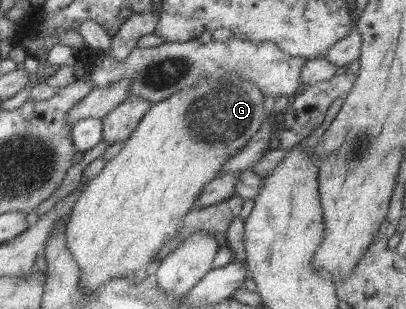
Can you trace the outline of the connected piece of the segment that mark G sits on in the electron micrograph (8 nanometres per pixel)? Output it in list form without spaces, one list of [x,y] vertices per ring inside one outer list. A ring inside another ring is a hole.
[[[228,71],[216,80],[214,80],[214,78],[198,79],[195,85],[181,88],[168,98],[151,104],[151,107],[148,108],[144,116],[140,118],[136,128],[130,133],[130,136],[122,142],[122,147],[118,153],[116,153],[114,157],[107,159],[100,173],[86,182],[85,187],[79,192],[78,198],[72,205],[67,223],[65,224],[65,239],[69,253],[79,268],[78,284],[81,286],[81,291],[87,293],[96,290],[102,283],[114,277],[122,277],[123,279],[128,279],[130,282],[139,281],[146,276],[146,273],[148,273],[150,269],[153,269],[157,265],[160,258],[155,258],[156,251],[160,248],[161,244],[170,240],[177,233],[178,227],[181,228],[185,212],[193,208],[193,200],[198,196],[202,187],[209,180],[220,175],[220,170],[222,170],[221,164],[224,160],[230,155],[234,155],[260,128],[260,125],[268,114],[262,107],[263,99],[264,96],[260,92],[260,89],[252,81],[247,81],[239,77],[236,73]]]

